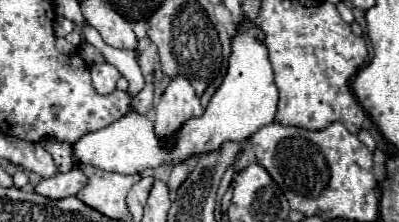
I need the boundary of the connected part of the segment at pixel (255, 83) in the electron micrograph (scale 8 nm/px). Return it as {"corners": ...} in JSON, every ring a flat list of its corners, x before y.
{"corners":[[243,19,237,27,237,33,231,37,231,55,229,67,223,77,223,83,211,97,205,113,193,117,181,125,171,141,155,137,153,123,149,117,129,111,111,125,81,135,73,145,73,163,75,165,93,165,103,171,115,171,123,175,141,173,143,169,153,169,167,163,185,161,191,155,201,155,213,149,219,149,225,141,247,141,259,127,265,127,275,121,277,111,277,87,273,83,273,67,269,63,269,53,263,43,265,33,249,19]]}

